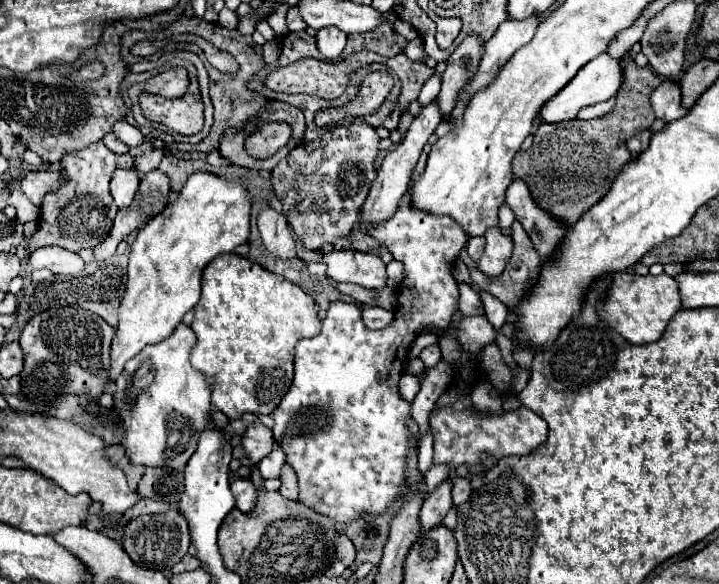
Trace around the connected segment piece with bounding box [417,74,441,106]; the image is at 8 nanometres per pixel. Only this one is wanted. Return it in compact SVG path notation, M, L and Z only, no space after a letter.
M435 74L435 76L431 76L431 78L425 82L425 86L423 86L423 90L421 90L421 94L419 94L417 100L421 102L421 106L425 106L425 104L429 104L431 100L437 98L439 90L441 90L441 76Z

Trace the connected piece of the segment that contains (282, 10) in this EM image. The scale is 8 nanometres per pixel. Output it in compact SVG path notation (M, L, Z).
M277 4L277 8L267 16L267 22L269 26L275 30L277 36L285 36L289 30L287 30L287 24L285 24L285 14L287 14L289 6L287 4Z

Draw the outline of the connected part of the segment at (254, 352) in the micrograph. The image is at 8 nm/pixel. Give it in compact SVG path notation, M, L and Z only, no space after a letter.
M221 254L221 256L217 256L217 258L205 268L201 286L203 286L201 300L199 300L199 304L195 306L195 320L193 320L193 324L191 324L191 328L193 328L195 336L197 336L197 342L195 342L195 346L191 348L189 360L191 360L193 368L199 368L199 370L207 376L207 380L209 380L209 384L211 384L211 402L213 402L213 406L215 406L217 410L221 410L227 418L241 418L245 412L251 412L251 414L271 414L271 412L279 406L279 402L281 402L281 398L287 394L287 390L291 388L291 382L293 382L293 348L295 348L297 340L301 340L301 338L313 338L313 336L317 336L319 330L321 330L321 322L319 322L319 318L317 318L317 310L315 310L313 298L311 298L309 294L305 294L299 286L287 282L285 278L279 278L277 274L267 272L263 266L251 262L251 260L243 258L243 256L237 256L237 254Z

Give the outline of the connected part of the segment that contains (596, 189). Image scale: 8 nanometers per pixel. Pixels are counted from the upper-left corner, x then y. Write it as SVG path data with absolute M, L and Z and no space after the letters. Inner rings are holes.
M629 62L629 66L623 72L623 86L619 88L617 106L595 120L565 120L559 124L539 124L539 128L533 134L533 144L529 150L515 154L513 158L513 174L521 178L529 190L533 200L547 212L555 214L557 218L565 220L567 224L575 224L591 206L595 206L611 188L613 180L621 172L621 168L631 160L631 154L627 150L627 140L637 134L639 130L647 130L655 114L649 104L649 96L653 90L661 84L661 76L657 76L651 68L639 68L635 62Z

